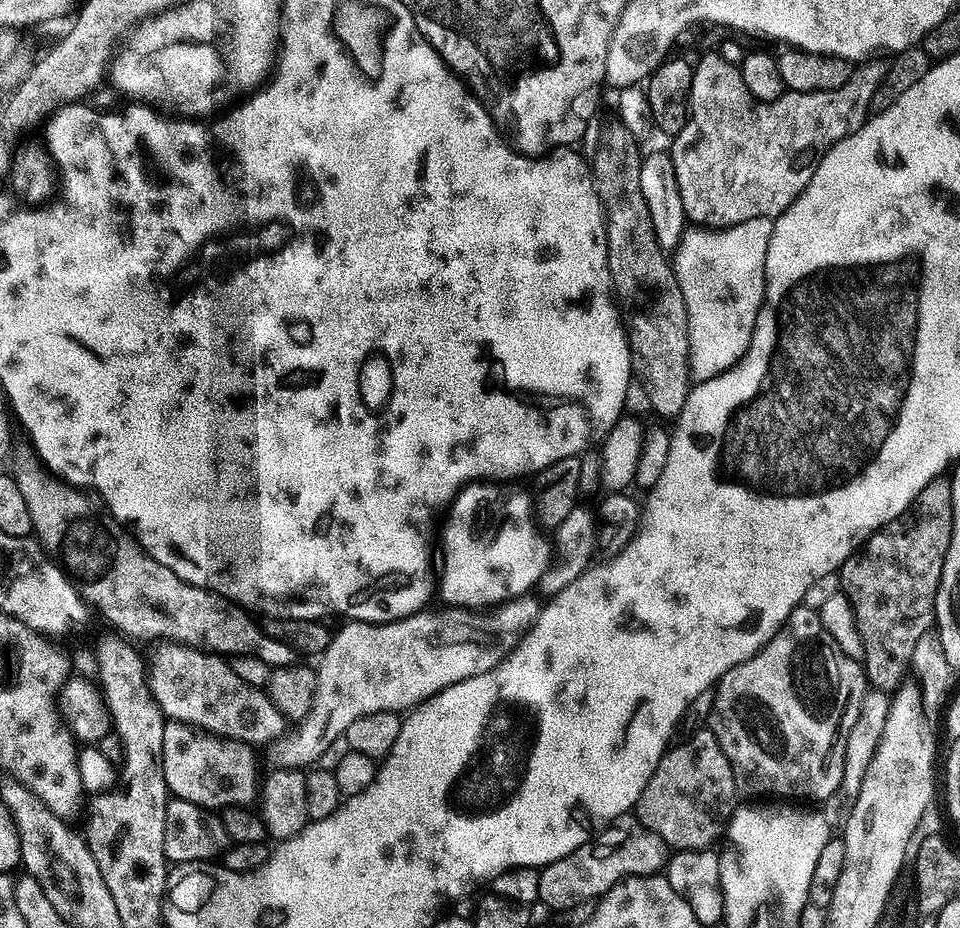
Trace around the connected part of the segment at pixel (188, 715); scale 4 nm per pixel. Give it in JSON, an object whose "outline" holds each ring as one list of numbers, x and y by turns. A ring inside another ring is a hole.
{"outline":[[164,642,147,661,148,685,158,706,168,720,181,720,195,729,215,736,226,736,231,740,240,740,243,744,259,746,269,745,272,740,285,731,284,715,270,702,267,691,251,688,238,674,234,674,231,663,225,657,198,648,187,648,184,644]]}

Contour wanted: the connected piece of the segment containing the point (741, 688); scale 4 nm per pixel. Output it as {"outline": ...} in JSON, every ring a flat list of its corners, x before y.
{"outline":[[803,606,794,609,790,614,788,623,774,634,774,638,770,638,770,642,766,642,766,646,762,646,750,658,746,658,746,662,734,666,734,670,727,672,716,683,714,689,716,694,714,706,706,724,711,731,716,733,718,742,722,746,722,754,726,754,726,758,734,770,737,793,744,795,745,792,748,798,791,798,796,802,828,800,832,795,837,795,840,792,842,766,846,758,846,738,850,735,851,728,854,727,854,718,858,718,862,698,869,687,868,678,864,675,863,663,846,655,834,642,834,638,830,638,826,626,822,626,819,611,815,608,805,608]]}

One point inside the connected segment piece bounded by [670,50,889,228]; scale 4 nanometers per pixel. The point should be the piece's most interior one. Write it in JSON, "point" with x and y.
{"point":[738,158]}

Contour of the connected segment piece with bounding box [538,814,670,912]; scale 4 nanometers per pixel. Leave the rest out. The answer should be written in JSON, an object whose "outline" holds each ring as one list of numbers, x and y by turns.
{"outline":[[634,814,619,816,593,839,587,840,578,850,558,862,550,862,540,869,538,878,539,903,564,912,583,900,589,902,606,895,611,888,627,876,654,876,667,865,668,843,654,830,642,826]]}

